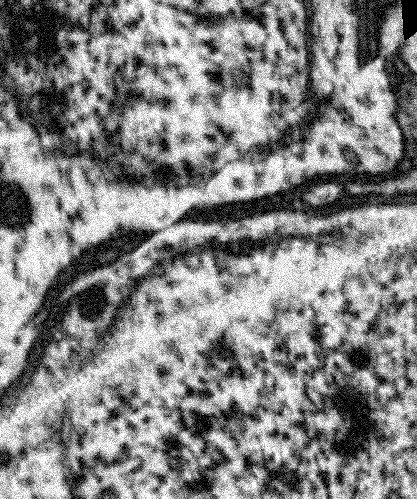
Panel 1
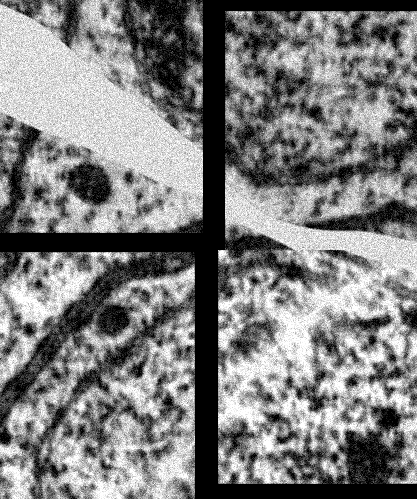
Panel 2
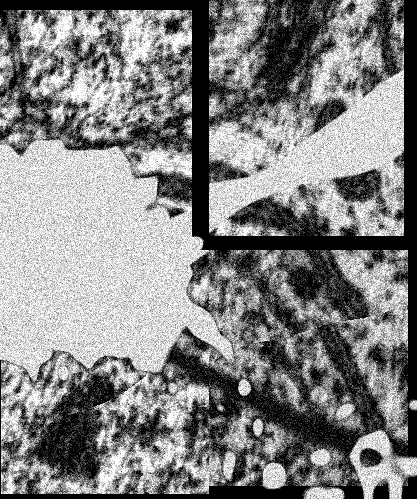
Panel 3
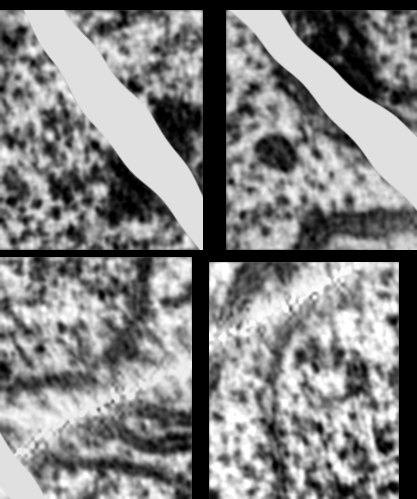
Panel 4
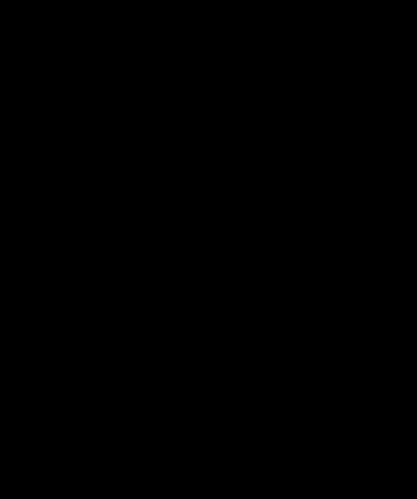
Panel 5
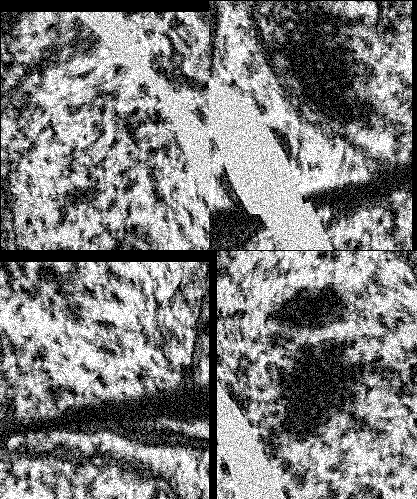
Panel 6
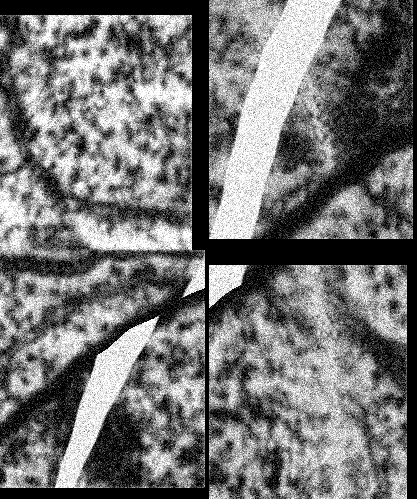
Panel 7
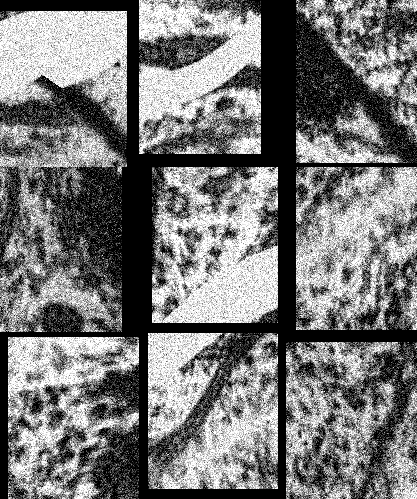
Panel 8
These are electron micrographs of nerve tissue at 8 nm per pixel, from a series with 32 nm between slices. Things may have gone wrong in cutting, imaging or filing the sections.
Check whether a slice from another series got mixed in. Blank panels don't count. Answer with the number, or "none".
none

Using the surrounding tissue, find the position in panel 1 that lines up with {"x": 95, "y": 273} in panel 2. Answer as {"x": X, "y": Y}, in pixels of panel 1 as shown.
{"x": 42, "y": 287}

